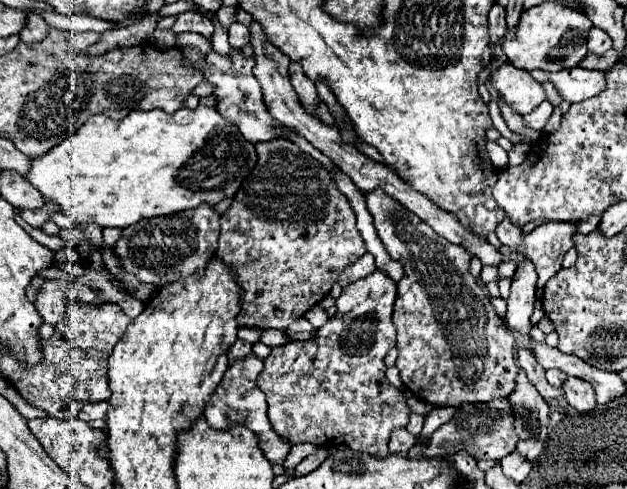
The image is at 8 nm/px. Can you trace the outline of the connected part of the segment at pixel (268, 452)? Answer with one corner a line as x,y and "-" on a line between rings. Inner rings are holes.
250,355
250,357
234,361
228,367
228,371
226,371
222,383
218,385
218,389
212,393
212,397
210,397
210,401
204,409
204,417
206,417
206,421
212,429
230,429
230,425
248,427
250,431
256,433
264,457
270,459
272,465
282,465
286,461
292,445
288,441
282,441
282,437
278,437
274,433
274,429
272,429
272,425
266,417
266,397
260,391
260,387
256,385
258,373
260,373
260,359
258,357

